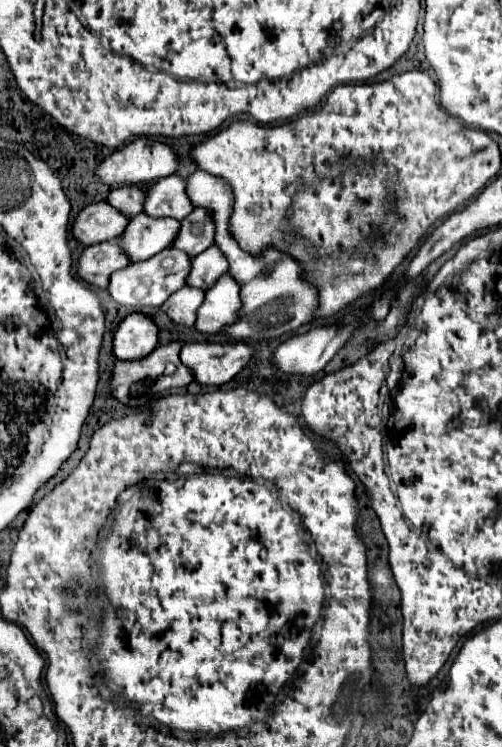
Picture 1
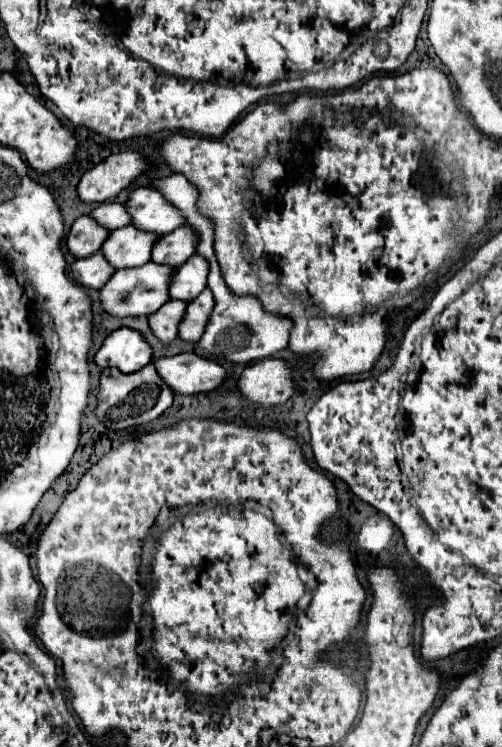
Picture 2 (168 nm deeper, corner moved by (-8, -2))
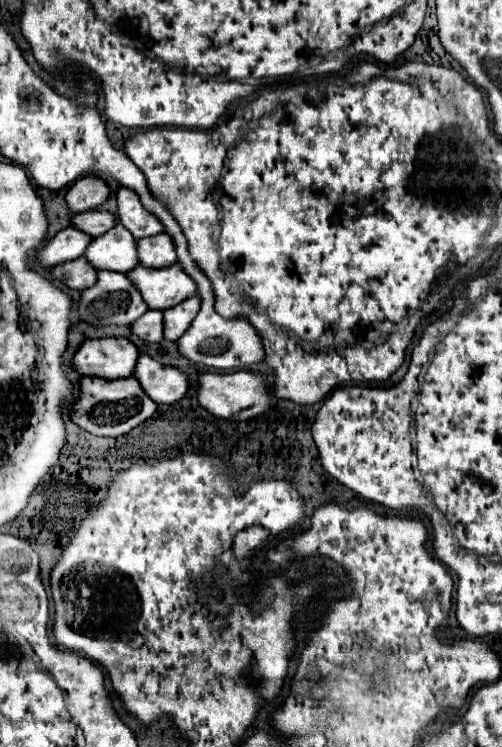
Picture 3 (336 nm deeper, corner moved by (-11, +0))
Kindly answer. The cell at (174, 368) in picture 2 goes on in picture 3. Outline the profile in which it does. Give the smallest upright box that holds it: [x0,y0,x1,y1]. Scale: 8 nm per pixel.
[134,354,190,404]

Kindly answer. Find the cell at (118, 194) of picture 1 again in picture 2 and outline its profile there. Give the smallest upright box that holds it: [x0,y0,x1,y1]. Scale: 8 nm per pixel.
[89,202,129,230]

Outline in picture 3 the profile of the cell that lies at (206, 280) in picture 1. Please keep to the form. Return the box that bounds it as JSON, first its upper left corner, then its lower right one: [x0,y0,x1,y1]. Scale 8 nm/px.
[128,264,196,310]

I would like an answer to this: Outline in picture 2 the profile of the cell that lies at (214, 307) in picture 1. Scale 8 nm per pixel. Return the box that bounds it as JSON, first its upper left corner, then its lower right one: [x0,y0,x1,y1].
[177,288,213,342]

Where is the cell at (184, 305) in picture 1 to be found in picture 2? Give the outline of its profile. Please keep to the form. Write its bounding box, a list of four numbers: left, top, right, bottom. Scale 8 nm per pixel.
[149,300,185,344]

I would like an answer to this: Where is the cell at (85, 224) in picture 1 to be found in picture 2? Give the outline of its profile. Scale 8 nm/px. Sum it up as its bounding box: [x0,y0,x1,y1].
[65,216,109,258]

